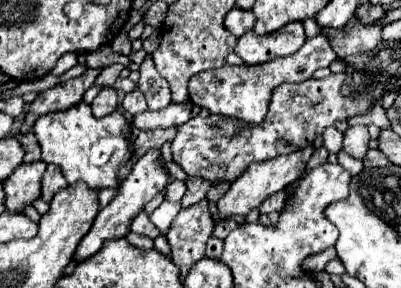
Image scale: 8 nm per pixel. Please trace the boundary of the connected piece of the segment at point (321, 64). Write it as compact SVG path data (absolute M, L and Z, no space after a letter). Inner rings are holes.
M320 34L320 36L308 38L304 46L292 56L274 58L274 60L268 60L266 64L224 66L224 68L200 72L192 76L188 84L188 92L190 92L192 104L198 104L200 108L208 108L210 114L238 118L248 124L260 124L268 112L268 104L270 104L274 88L286 82L298 84L302 80L308 80L318 68L328 68L334 60L336 60L336 52L330 48L328 38Z

